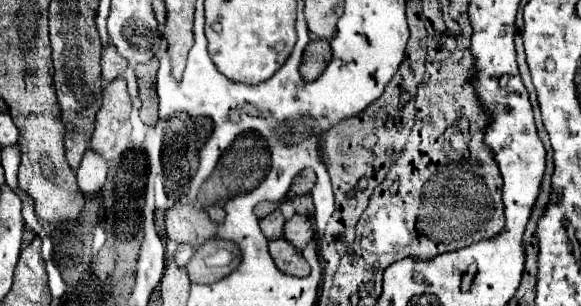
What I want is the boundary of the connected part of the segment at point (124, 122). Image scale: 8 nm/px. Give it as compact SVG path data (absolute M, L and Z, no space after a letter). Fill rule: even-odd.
M120 76L112 80L102 92L102 108L96 114L96 130L92 134L92 150L106 162L122 156L130 138L130 96L126 80Z

